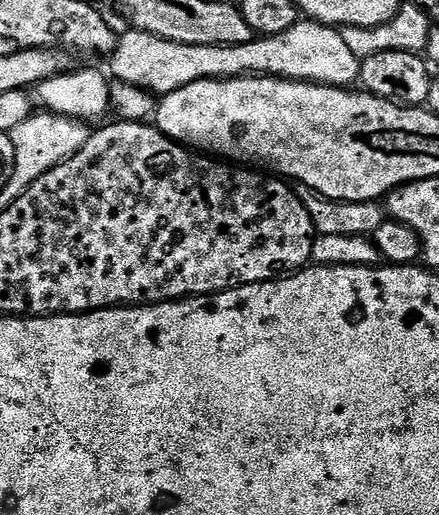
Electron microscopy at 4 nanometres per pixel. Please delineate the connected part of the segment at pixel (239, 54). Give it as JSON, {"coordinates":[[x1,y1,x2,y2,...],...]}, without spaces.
{"coordinates":[[301,20,294,24,294,28,278,32,278,36,256,36,252,41,237,46,178,44,145,30,128,28,125,34,117,37,116,51,110,55,111,77,116,82,137,86,153,96,163,96,207,78,245,76,289,78,295,82,348,88,359,79,361,61,350,52,337,27,315,20]]}

